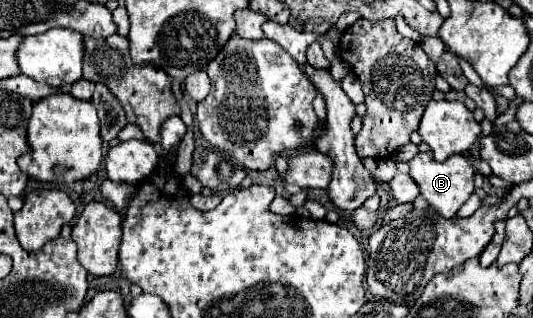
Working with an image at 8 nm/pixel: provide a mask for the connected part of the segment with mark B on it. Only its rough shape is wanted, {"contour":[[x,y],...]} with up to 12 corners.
{"contour":[[463,154],[409,160],[409,176],[445,218],[473,194],[475,170]]}

